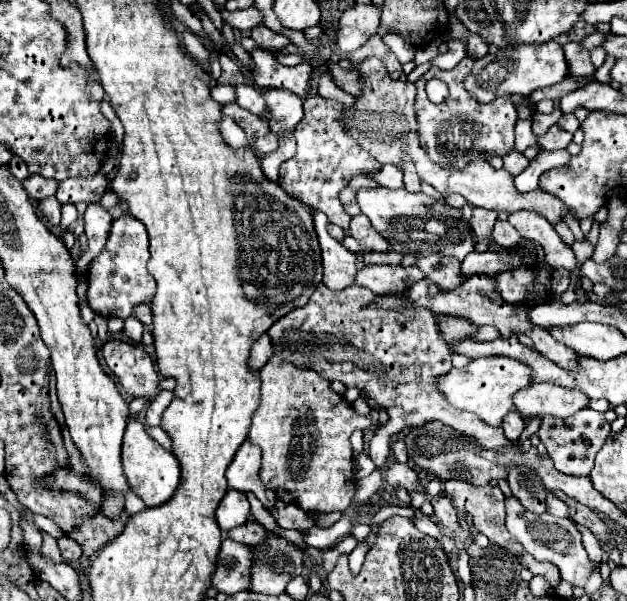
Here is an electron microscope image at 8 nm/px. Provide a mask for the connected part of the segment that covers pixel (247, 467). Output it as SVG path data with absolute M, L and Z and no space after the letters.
M243 442L239 452L235 454L233 462L227 468L227 484L233 490L239 492L253 492L267 510L271 510L277 502L275 494L269 492L261 480L259 480L259 468L261 468L261 450L249 442Z

